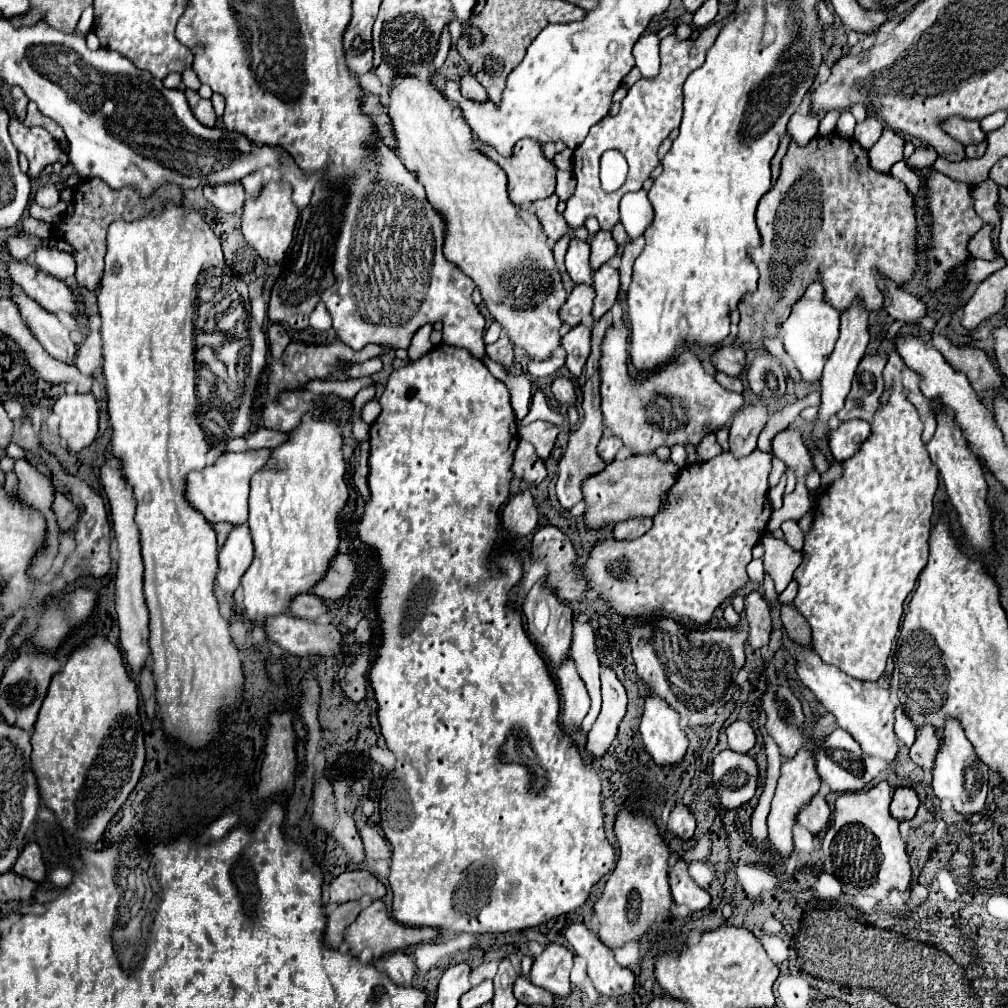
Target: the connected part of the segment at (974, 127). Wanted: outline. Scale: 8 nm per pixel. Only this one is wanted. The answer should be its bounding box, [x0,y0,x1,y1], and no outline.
[944,117,986,147]

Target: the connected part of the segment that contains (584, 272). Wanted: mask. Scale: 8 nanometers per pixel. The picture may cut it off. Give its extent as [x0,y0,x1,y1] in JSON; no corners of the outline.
[566,239,594,285]

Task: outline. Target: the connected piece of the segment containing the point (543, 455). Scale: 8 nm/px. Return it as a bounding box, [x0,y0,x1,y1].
[518,421,558,459]

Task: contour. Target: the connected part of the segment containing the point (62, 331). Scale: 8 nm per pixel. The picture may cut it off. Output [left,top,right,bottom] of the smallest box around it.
[12,291,76,363]

